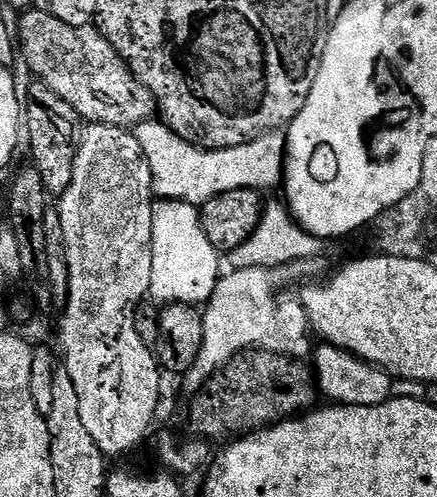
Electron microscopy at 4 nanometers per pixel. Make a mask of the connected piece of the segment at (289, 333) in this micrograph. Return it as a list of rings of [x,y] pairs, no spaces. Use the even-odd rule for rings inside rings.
[[[324,258],[296,259],[293,263],[282,263],[279,267],[256,267],[255,269],[233,269],[217,280],[215,291],[204,304],[203,345],[195,365],[185,372],[183,382],[189,393],[196,393],[246,349],[274,351],[277,355],[305,357],[310,354],[309,335],[311,328],[305,307],[300,298],[284,295],[292,283],[312,280],[324,269]]]

